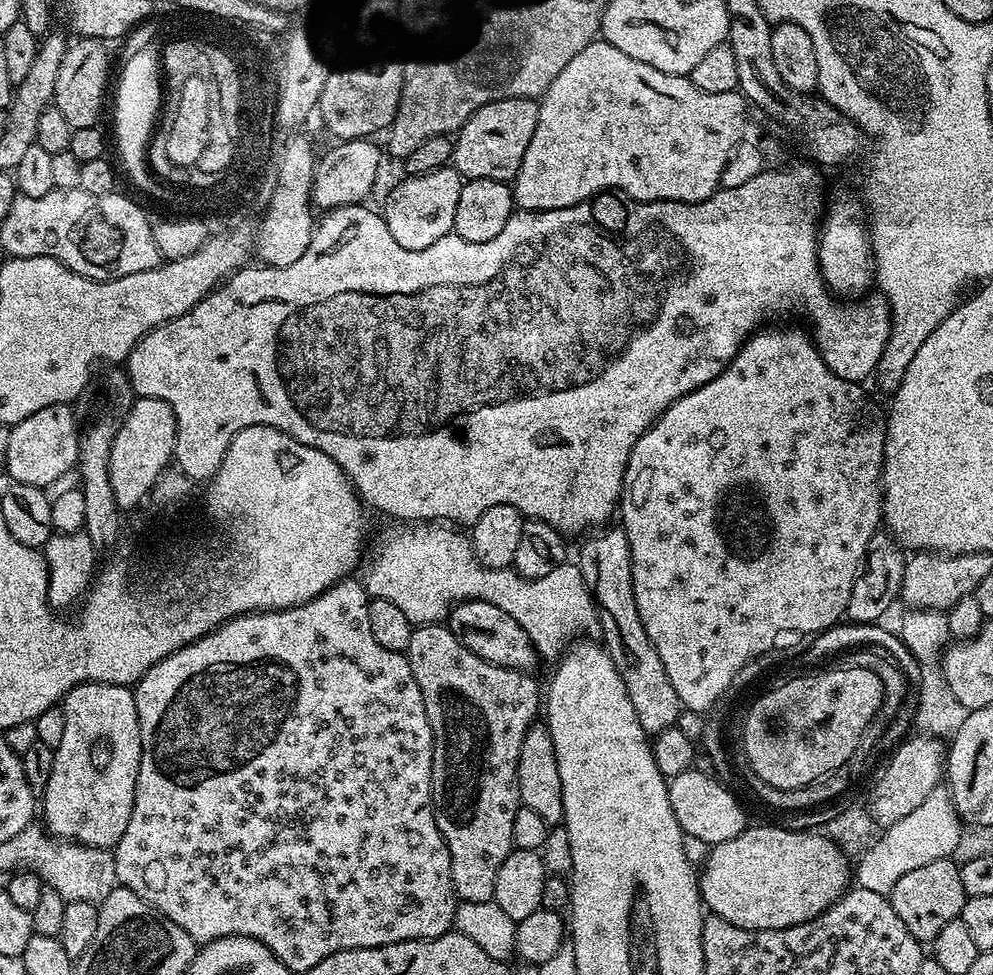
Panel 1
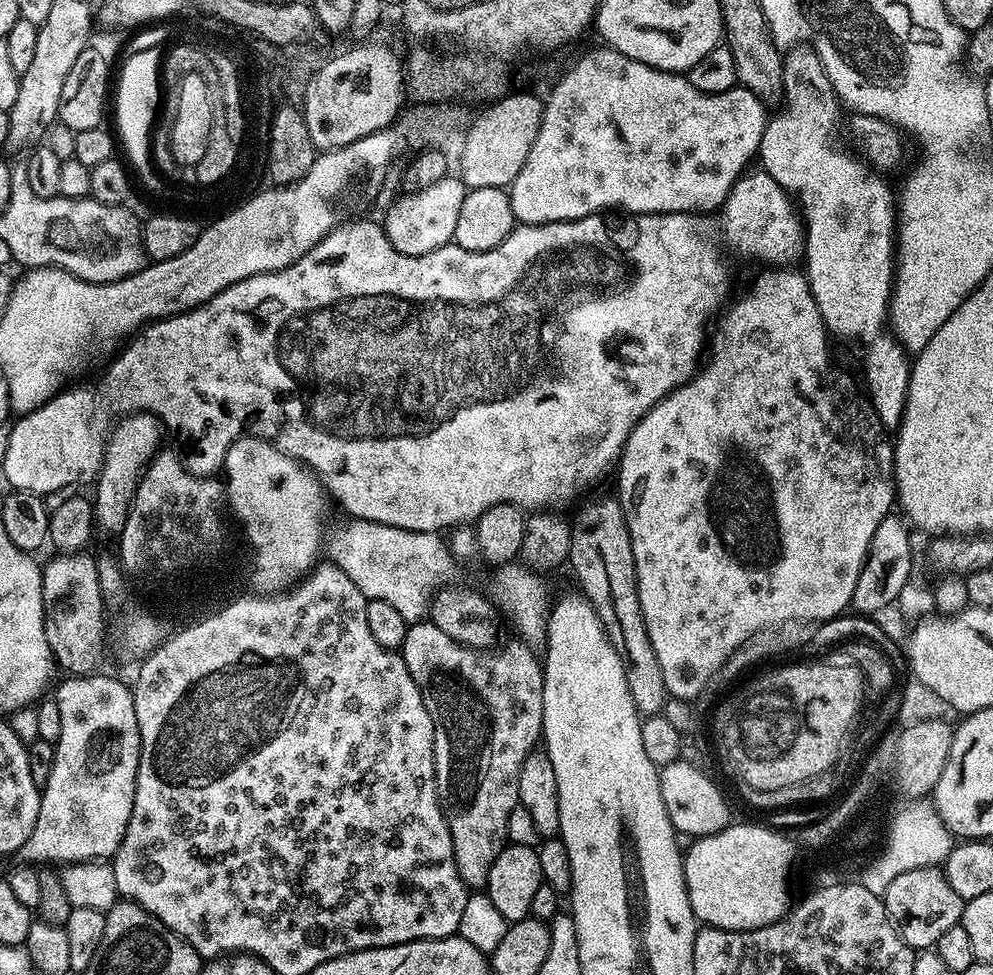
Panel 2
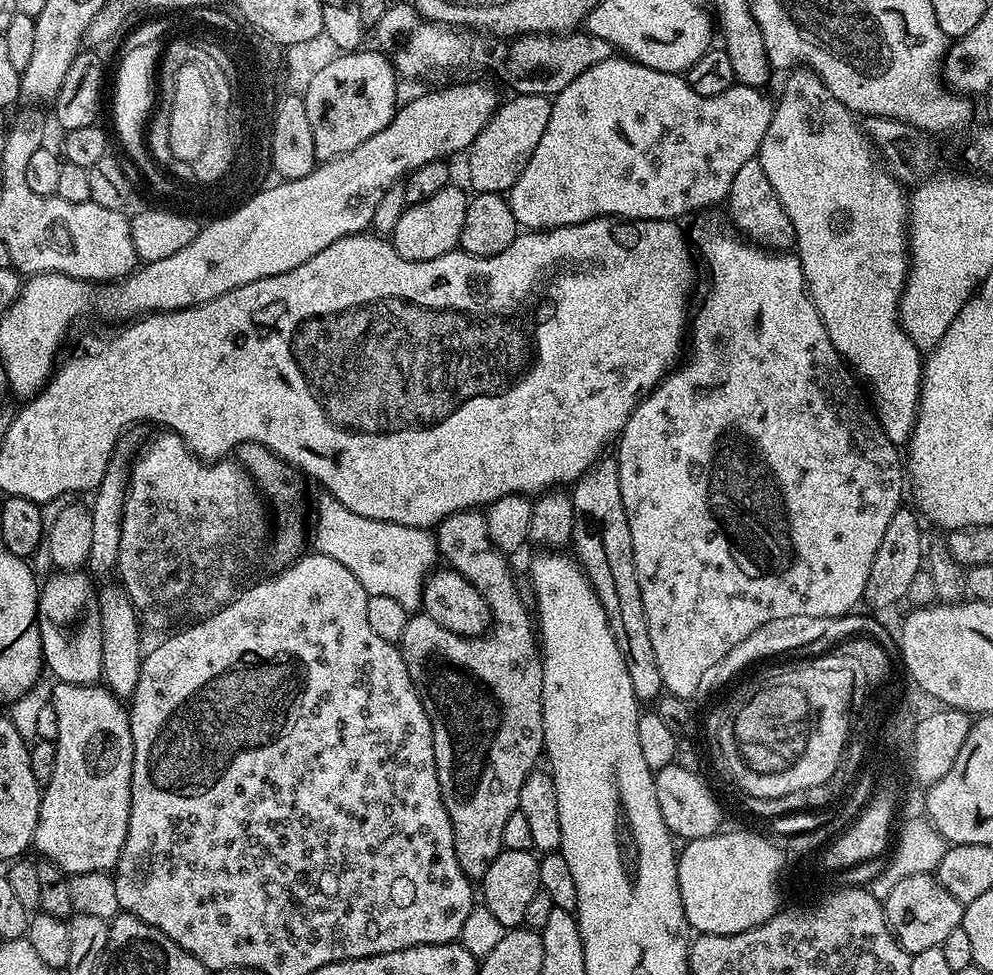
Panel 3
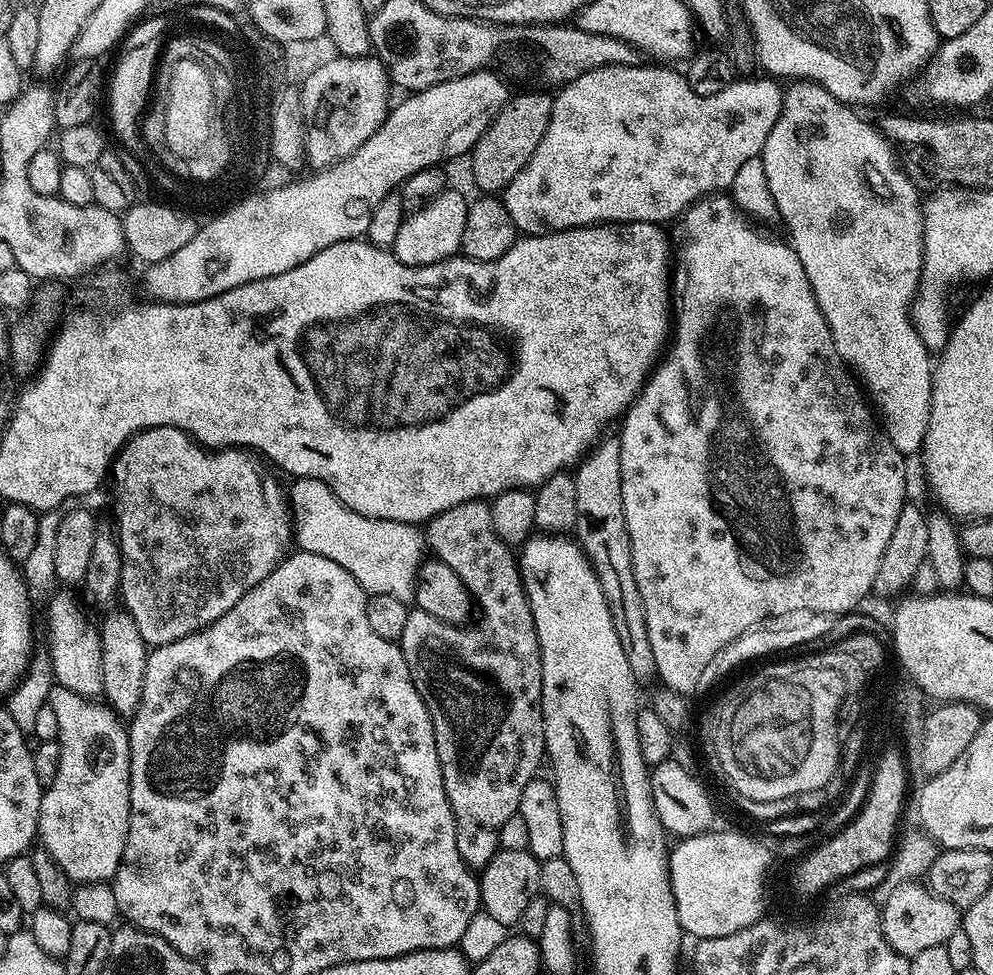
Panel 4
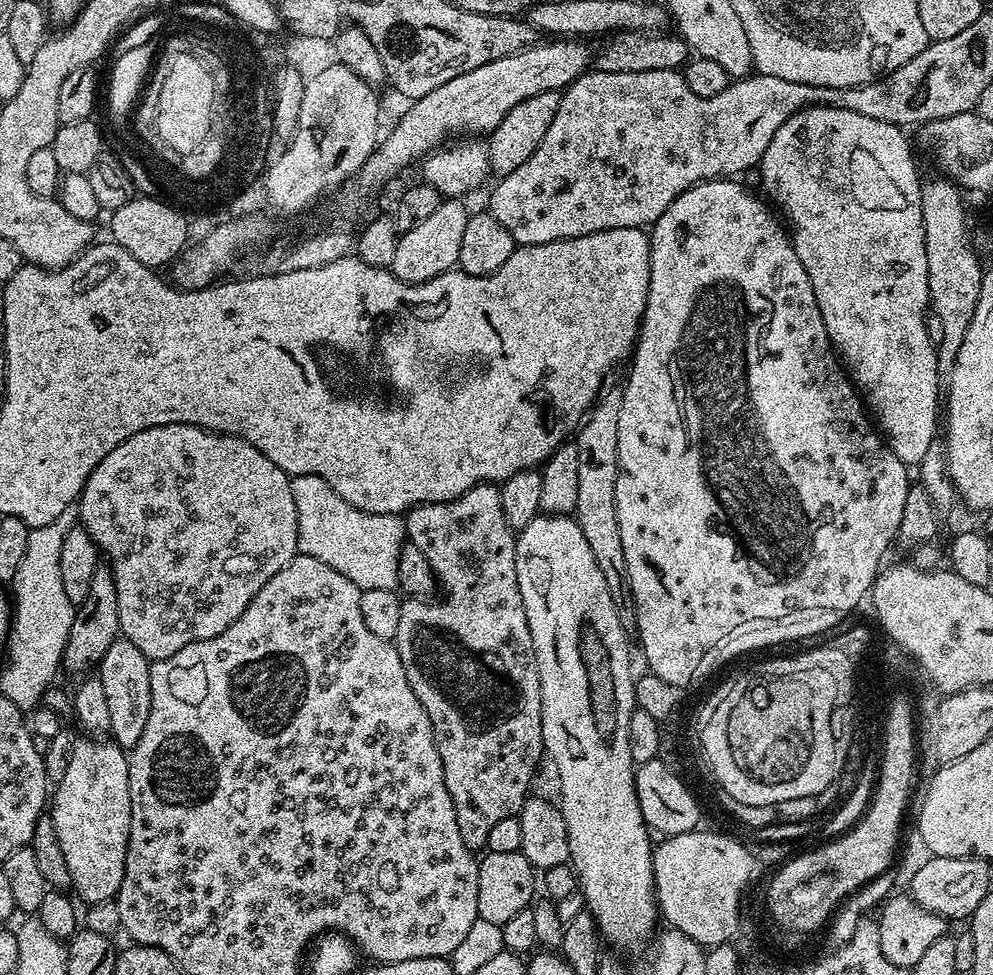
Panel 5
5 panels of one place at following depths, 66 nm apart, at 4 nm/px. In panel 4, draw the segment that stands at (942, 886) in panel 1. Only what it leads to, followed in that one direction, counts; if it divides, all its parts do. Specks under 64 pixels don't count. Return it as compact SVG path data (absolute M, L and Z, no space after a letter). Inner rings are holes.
M920 882L903 884L895 888L886 898L880 913L880 925L890 947L899 956L920 956L929 946L944 944L950 934L961 931L962 912L950 902L938 898L932 889Z

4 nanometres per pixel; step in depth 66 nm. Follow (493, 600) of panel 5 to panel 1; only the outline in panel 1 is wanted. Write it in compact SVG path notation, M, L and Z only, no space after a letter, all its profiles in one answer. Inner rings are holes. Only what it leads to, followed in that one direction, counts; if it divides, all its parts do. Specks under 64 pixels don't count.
M425 624L417 627L410 638L410 646L406 653L410 662L410 670L414 674L414 682L418 682L418 690L422 690L422 702L426 706L426 718L432 731L432 813L436 819L438 830L450 850L450 874L457 897L463 902L486 902L494 894L494 882L498 882L498 866L506 862L513 850L514 814L521 808L520 787L516 771L518 770L518 754L522 750L522 738L526 738L528 729L537 719L536 711L542 708L542 688L536 685L535 675L517 672L515 668L503 668L497 664L478 658L446 626Z

